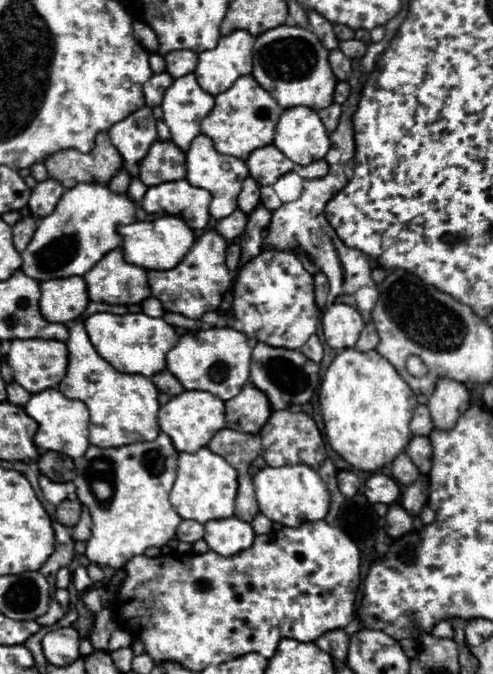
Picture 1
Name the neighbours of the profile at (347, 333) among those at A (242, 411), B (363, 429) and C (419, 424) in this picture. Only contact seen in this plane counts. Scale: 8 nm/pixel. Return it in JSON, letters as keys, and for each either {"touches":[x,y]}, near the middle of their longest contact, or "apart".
{"A":"apart","B":{"touches":[344,349]},"C":"apart"}

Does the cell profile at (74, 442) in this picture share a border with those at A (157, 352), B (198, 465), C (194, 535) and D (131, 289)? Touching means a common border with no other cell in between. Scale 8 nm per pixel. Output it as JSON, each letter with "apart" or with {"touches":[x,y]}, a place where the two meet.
{"A":"apart","B":"apart","C":"apart","D":"apart"}

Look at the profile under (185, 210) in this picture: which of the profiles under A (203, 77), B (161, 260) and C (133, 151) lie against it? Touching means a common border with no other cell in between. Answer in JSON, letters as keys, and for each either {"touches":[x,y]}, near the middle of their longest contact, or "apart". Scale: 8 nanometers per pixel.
{"A":"apart","B":{"touches":[177,217]},"C":"apart"}

